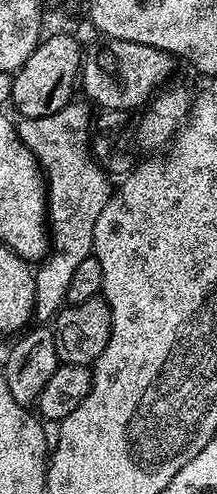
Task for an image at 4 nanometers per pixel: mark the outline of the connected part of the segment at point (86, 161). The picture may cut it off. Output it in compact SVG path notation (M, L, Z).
M72 101L48 117L17 120L18 140L38 159L44 172L48 192L48 230L50 252L34 271L34 319L46 325L66 303L68 281L80 261L91 258L96 233L96 217L112 194L111 176L98 166L90 149L92 111L85 102Z

